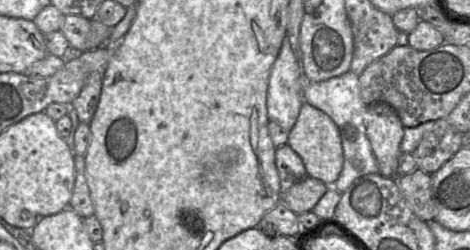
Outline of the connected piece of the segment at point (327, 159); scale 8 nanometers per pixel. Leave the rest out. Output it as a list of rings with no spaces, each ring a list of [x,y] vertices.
[[[304,102],[297,121],[289,131],[287,144],[301,158],[307,176],[319,179],[328,186],[336,182],[344,162],[342,138],[339,128],[326,113]]]

